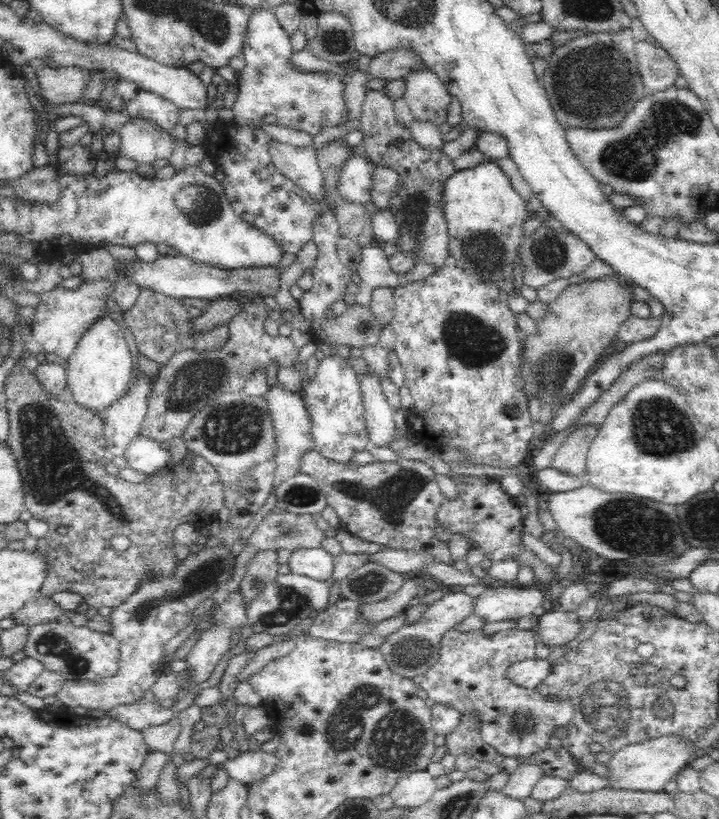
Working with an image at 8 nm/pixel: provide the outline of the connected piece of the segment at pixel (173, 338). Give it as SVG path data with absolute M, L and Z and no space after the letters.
M141 288L136 306L130 312L124 313L128 330L136 339L138 351L161 366L168 363L175 353L182 350L194 350L197 354L224 350L224 346L228 344L228 338L230 338L226 327L216 328L214 332L208 332L208 334L191 336L189 334L191 316L187 309L188 306L181 306L176 299L170 296L164 296L164 294L153 292L148 288Z

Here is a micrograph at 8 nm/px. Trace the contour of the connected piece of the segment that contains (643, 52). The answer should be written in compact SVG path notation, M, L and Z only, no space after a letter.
M637 40L635 53L645 94L666 90L676 83L679 68L668 52L644 40Z

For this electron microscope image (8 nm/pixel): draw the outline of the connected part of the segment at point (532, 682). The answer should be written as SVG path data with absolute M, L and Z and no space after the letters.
M526 659L523 661L514 662L508 666L506 670L506 681L518 687L535 690L535 688L548 676L551 662L547 659Z

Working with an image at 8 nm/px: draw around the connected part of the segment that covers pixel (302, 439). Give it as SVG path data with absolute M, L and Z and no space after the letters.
M276 382L274 386L270 386L270 390L263 395L267 401L269 417L272 420L273 433L277 444L277 452L275 453L275 479L273 486L278 486L280 482L284 482L298 473L298 462L300 462L300 454L304 450L312 448L311 422L307 416L307 408L302 401L300 391L288 390L282 382Z

